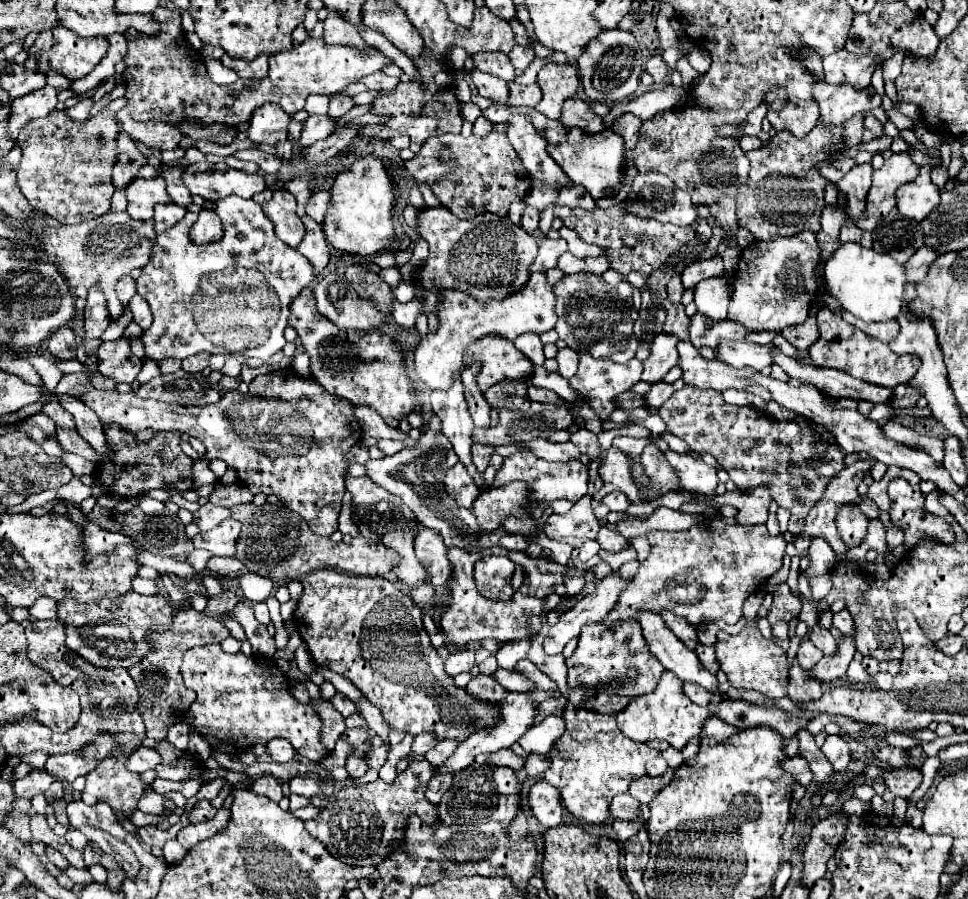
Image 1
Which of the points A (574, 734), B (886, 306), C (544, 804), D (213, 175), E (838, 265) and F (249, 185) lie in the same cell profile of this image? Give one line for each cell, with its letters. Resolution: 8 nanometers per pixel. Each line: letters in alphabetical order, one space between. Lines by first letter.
A
B E
C
D F

